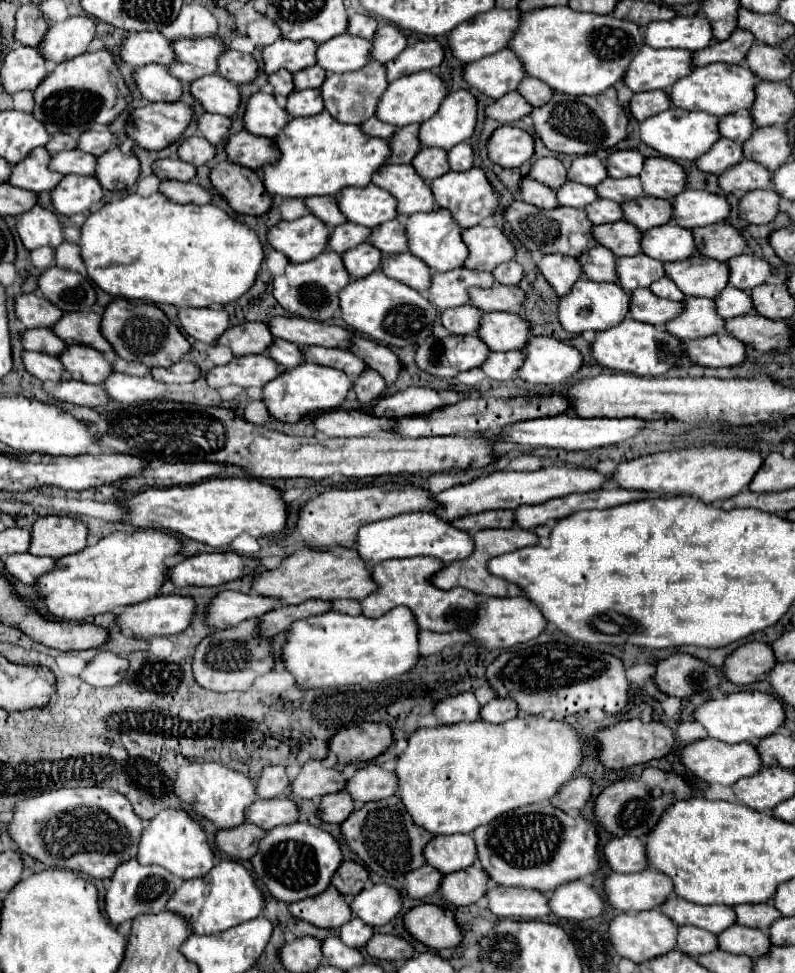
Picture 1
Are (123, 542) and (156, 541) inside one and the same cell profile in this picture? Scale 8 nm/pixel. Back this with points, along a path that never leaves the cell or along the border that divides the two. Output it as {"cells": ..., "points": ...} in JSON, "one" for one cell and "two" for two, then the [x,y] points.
{"cells":"one","points":[[139,545]]}

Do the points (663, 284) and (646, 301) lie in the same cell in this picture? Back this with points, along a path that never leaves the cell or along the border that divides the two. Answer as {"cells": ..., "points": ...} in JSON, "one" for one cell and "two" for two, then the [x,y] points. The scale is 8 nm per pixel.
{"cells":"two","points":[[649,287],[649,289],[660,298],[665,298],[673,301],[685,300]]}

